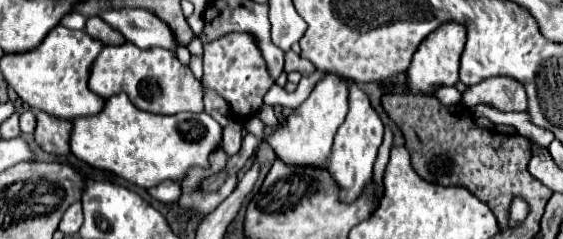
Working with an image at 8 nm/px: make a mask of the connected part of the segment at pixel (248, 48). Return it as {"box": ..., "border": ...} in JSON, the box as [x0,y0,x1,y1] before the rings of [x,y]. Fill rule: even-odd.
{"box":[203,33,275,117],"border":[[[231,33],[215,43],[205,45],[203,53],[203,81],[209,89],[215,89],[227,103],[231,105],[233,113],[241,117],[251,117],[263,105],[265,93],[275,83],[267,71],[265,59],[253,35],[249,33]]]}

